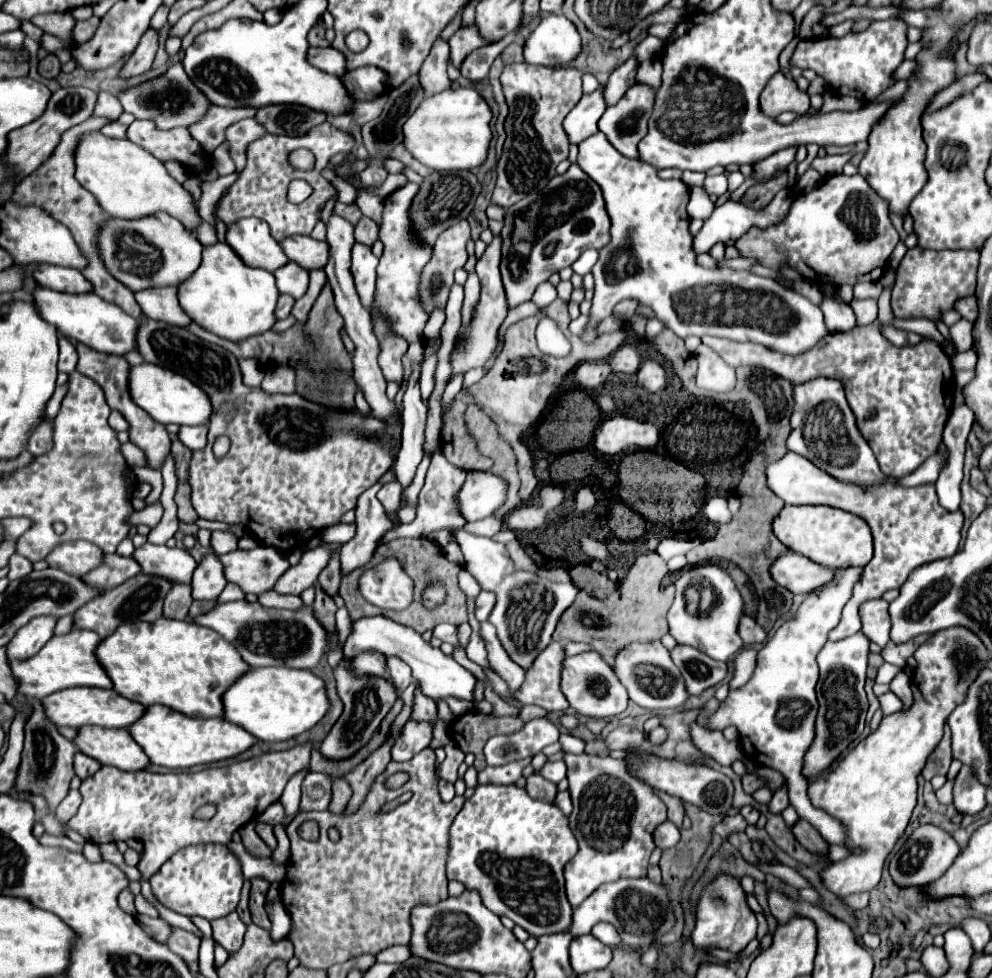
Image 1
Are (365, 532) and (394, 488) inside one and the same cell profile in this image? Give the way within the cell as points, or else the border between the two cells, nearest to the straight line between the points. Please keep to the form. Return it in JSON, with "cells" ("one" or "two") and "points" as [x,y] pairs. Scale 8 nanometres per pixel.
{"cells":"two","points":[[383,484],[381,490],[378,492],[377,497],[378,500],[380,500],[380,502],[382,503],[385,513],[390,516]]}

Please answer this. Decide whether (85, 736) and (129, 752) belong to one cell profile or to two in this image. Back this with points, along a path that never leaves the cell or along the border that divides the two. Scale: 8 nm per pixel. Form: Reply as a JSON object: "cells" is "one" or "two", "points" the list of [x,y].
{"cells":"one","points":[[105,753]]}

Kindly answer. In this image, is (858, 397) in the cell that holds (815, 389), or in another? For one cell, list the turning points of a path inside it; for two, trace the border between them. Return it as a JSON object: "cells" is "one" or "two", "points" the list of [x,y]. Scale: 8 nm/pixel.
{"cells":"two","points":[[793,385],[810,382],[810,380],[815,380],[816,378],[835,378],[837,381],[840,381],[843,384],[846,398],[858,425]]}

